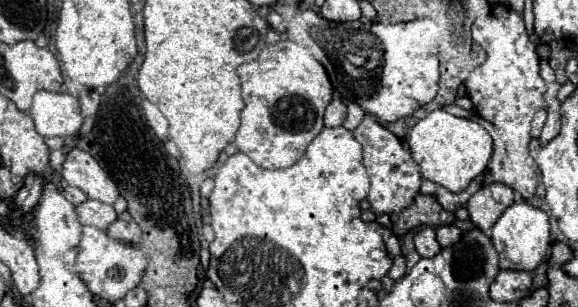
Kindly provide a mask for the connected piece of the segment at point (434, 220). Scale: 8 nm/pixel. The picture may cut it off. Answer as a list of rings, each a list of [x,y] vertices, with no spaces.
[[[416,194],[414,202],[398,214],[390,214],[390,220],[392,220],[394,234],[404,236],[406,232],[416,230],[420,224],[430,224],[430,226],[452,224],[454,216],[446,212],[432,196]]]

